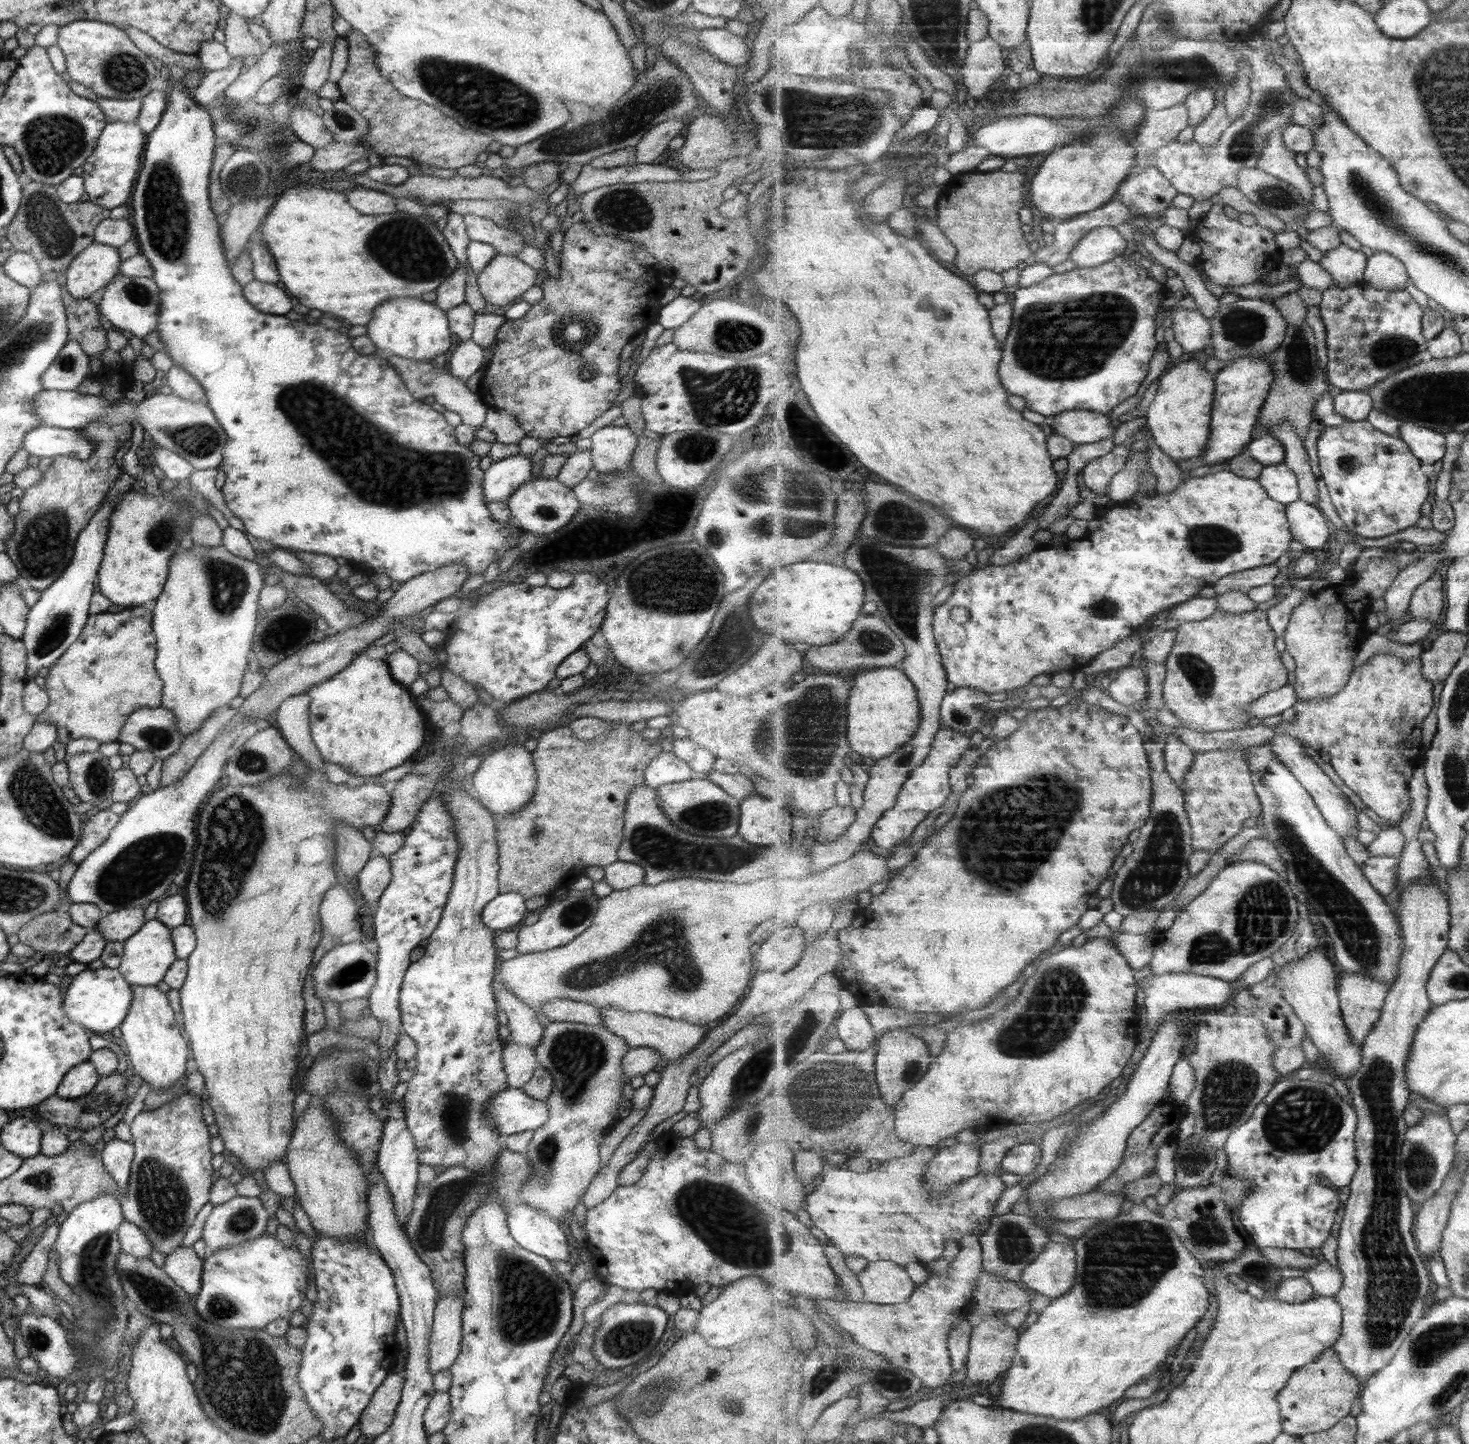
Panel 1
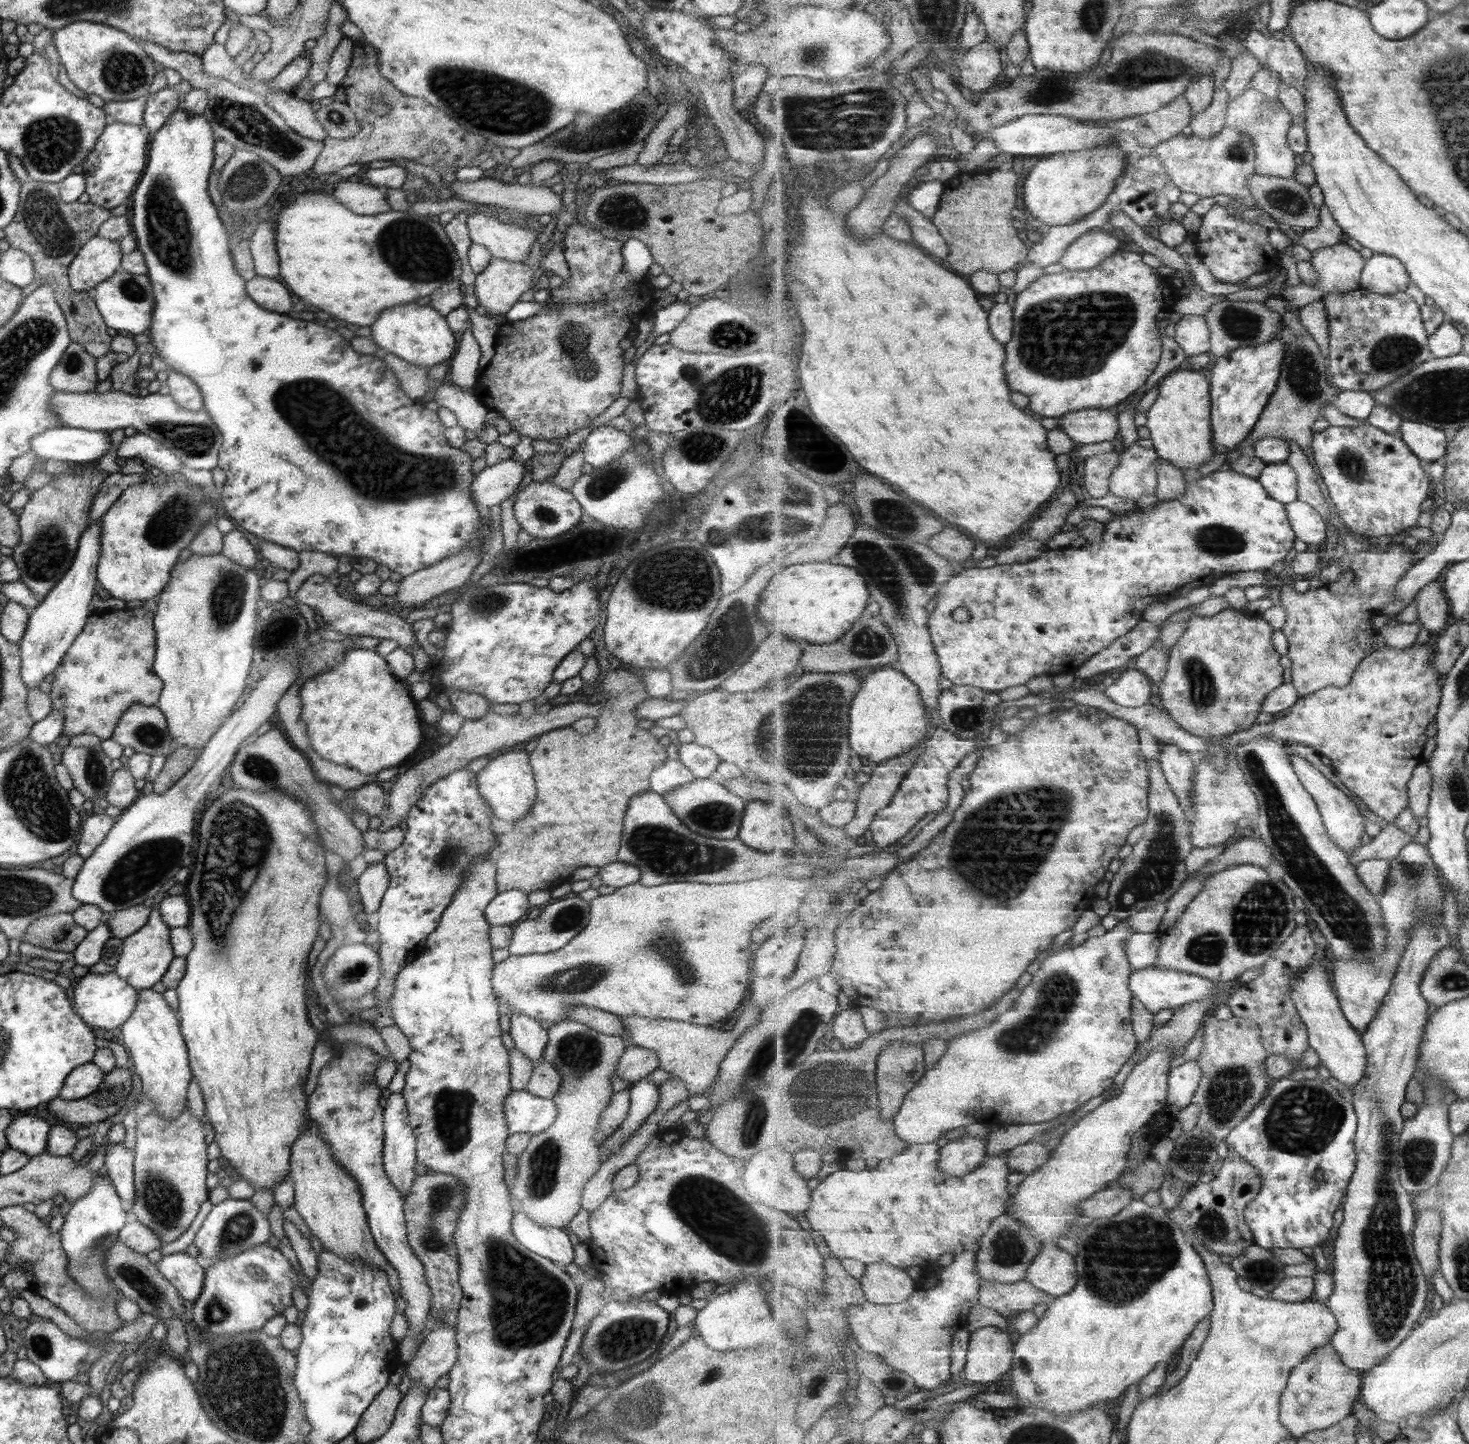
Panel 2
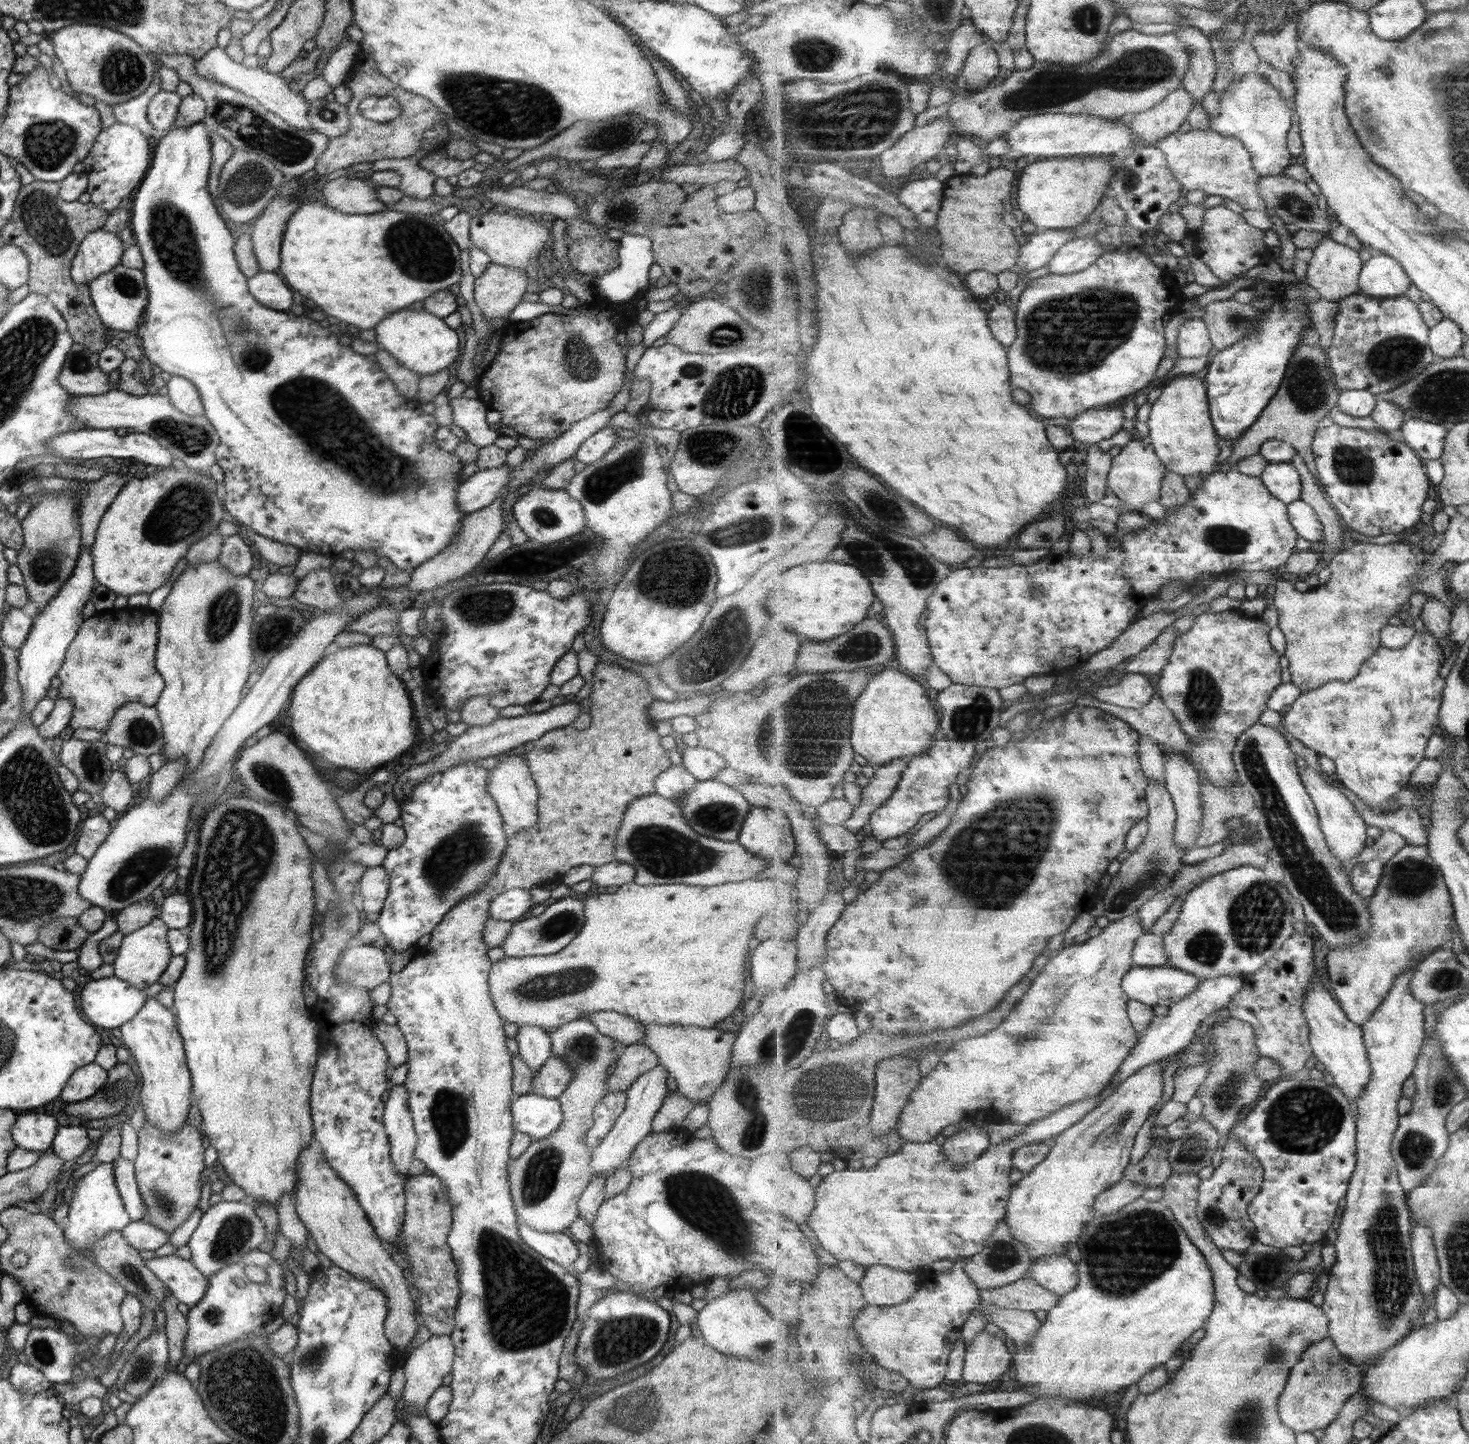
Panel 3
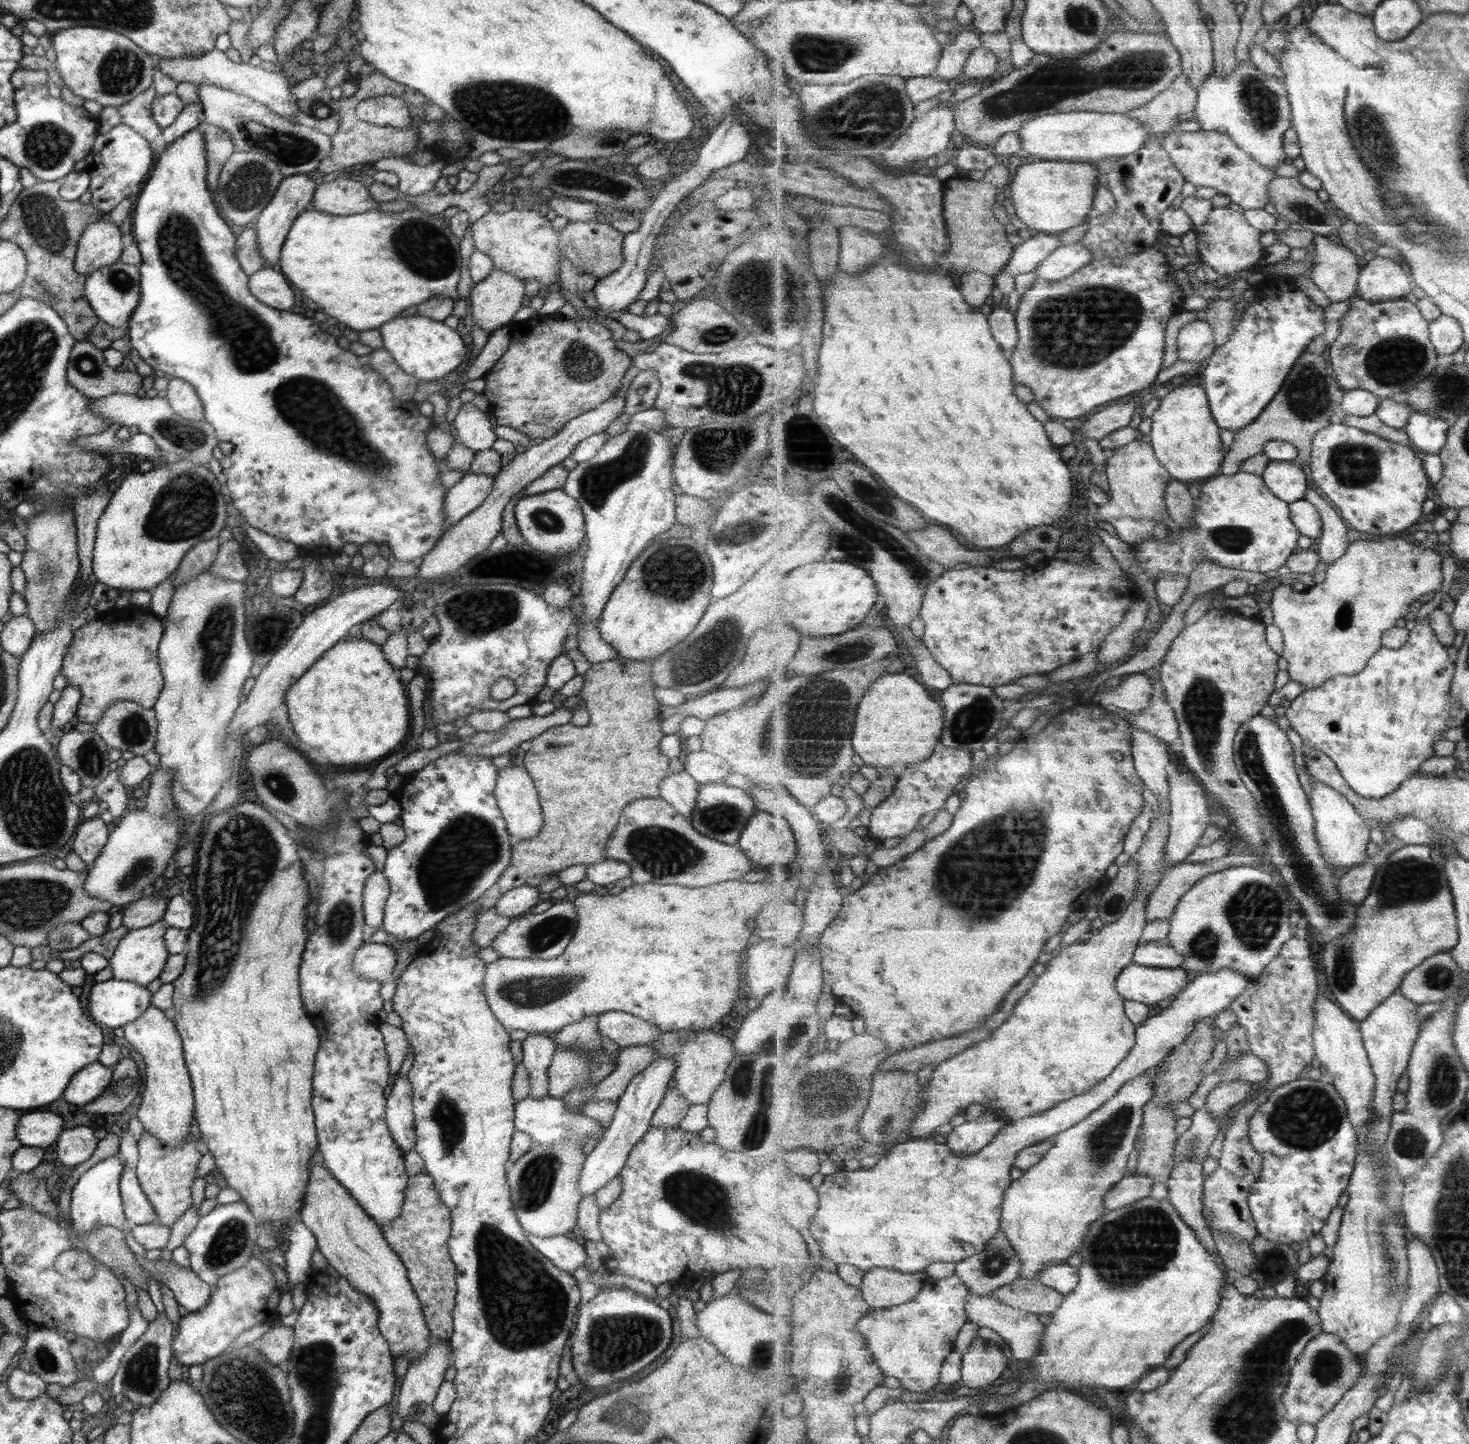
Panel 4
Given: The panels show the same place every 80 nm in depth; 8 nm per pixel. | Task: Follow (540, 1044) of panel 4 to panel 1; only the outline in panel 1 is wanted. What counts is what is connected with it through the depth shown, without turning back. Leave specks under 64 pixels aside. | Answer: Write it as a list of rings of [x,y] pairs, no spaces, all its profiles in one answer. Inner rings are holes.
[[[494,979],[492,991],[496,1006],[506,1014],[510,1038],[514,1042],[513,1046],[523,1045],[533,1050],[544,1029],[539,1024],[537,1013],[511,991],[508,991],[505,985]]]

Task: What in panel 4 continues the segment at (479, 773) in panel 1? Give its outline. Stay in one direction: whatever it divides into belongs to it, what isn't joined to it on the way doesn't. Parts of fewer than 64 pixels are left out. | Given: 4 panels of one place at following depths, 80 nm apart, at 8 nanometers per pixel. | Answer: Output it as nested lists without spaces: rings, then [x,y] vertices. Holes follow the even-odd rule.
[[[510,765],[497,771],[493,796],[506,824],[506,832],[511,846],[515,846],[519,840],[530,839],[539,833],[542,812],[539,806],[538,794],[523,765]]]

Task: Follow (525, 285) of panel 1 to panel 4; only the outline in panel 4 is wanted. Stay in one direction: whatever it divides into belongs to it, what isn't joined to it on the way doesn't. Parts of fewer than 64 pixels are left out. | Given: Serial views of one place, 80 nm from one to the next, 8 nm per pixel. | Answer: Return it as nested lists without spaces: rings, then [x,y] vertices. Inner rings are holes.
[[[493,267],[483,280],[476,282],[470,292],[472,325],[481,326],[490,334],[502,326],[509,326],[523,302],[524,281],[511,273]]]

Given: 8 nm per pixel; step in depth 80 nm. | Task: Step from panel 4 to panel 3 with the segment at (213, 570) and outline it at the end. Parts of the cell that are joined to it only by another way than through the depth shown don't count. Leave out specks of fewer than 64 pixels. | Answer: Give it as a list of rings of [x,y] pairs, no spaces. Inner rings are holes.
[[[238,534],[224,537],[218,561],[235,576],[245,576],[251,570],[251,551]]]

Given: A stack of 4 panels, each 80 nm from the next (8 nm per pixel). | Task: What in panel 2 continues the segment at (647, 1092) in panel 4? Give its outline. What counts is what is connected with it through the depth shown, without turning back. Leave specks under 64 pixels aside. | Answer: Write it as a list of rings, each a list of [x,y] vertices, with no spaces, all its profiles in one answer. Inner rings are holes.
[[[645,1078],[631,1084],[628,1091],[630,1094],[628,1115],[611,1134],[612,1138],[609,1141],[611,1145],[609,1145],[606,1159],[633,1134],[635,1129],[643,1124],[643,1120],[652,1110],[655,1110],[658,1103],[658,1085],[653,1085]]]

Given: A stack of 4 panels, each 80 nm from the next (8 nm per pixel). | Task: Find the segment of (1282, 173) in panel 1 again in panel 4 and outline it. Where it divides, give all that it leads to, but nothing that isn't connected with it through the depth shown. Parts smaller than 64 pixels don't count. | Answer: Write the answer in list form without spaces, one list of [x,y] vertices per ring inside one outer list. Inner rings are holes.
[[[1253,60],[1238,62],[1236,69],[1231,74],[1222,74],[1216,70],[1212,72],[1206,84],[1198,90],[1197,102],[1195,112],[1198,123],[1203,130],[1217,131],[1230,136],[1242,150],[1245,150],[1259,164],[1275,171],[1280,164],[1287,160],[1286,153],[1283,152],[1284,139],[1286,132],[1290,130],[1294,122],[1288,90],[1284,82],[1257,68]]]

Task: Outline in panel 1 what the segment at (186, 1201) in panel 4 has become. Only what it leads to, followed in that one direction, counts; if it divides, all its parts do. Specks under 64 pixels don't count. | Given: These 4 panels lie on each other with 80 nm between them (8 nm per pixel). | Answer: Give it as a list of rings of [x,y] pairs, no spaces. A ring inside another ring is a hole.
[[[182,1093],[167,1104],[149,1112],[139,1112],[130,1122],[134,1155],[128,1172],[124,1195],[120,1201],[123,1220],[134,1224],[155,1252],[167,1256],[180,1246],[185,1232],[195,1220],[195,1214],[207,1204],[211,1180],[211,1158],[207,1124],[201,1115],[201,1098]]]

